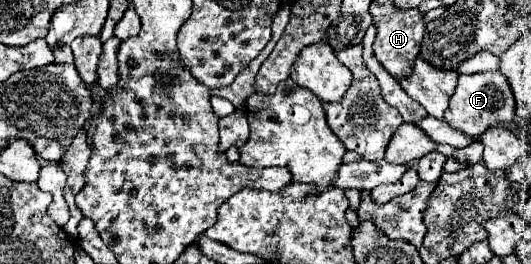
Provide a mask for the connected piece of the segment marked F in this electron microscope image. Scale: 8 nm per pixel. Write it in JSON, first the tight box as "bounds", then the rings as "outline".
{"bounds":[445,73,515,137],"outline":[[[471,73],[471,75],[459,75],[457,89],[449,101],[449,109],[445,111],[445,121],[467,133],[469,137],[479,137],[485,129],[495,125],[505,125],[513,121],[515,117],[515,97],[509,81],[497,73]]]}

